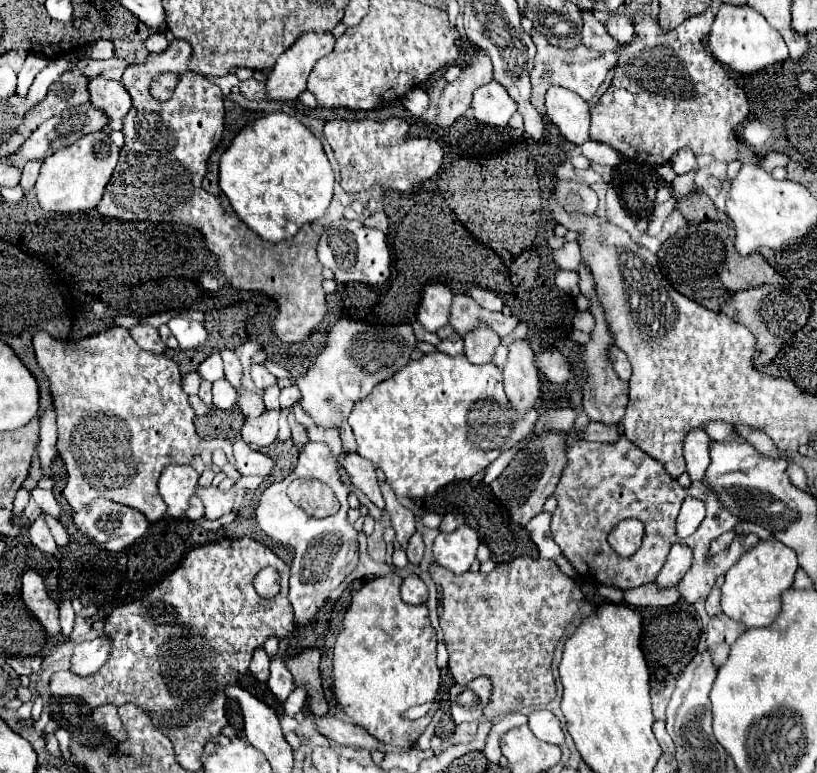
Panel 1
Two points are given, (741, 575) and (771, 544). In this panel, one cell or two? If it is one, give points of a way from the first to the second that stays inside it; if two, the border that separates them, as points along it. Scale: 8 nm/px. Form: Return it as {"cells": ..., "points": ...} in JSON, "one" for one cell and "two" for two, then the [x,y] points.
{"cells":"one","points":[[750,556]]}

